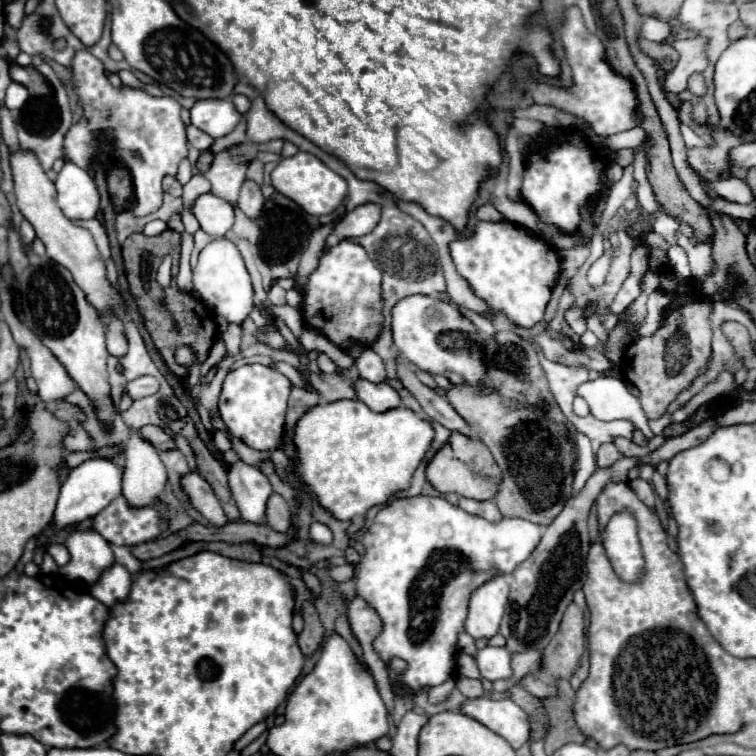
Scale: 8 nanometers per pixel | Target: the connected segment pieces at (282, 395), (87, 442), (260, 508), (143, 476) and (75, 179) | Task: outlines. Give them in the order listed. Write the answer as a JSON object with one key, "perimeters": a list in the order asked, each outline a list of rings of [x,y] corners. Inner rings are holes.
{"perimeters":[[[[246,364],[232,372],[228,372],[220,400],[218,400],[218,412],[224,420],[226,428],[232,436],[240,438],[246,446],[254,450],[276,450],[282,448],[282,436],[284,436],[284,414],[286,414],[286,400],[288,400],[288,378],[282,376],[272,366],[262,364]]],[[[74,428],[62,442],[66,450],[90,450],[92,448],[92,438],[84,432],[84,428]]],[[[234,462],[228,468],[228,484],[240,510],[240,516],[248,522],[262,524],[266,502],[272,494],[268,478],[258,468],[246,462]]],[[[138,430],[130,432],[122,476],[122,496],[128,506],[144,508],[156,504],[166,492],[166,468],[158,450]]],[[[66,162],[56,178],[58,206],[70,220],[86,220],[98,216],[100,194],[88,170]]]]}

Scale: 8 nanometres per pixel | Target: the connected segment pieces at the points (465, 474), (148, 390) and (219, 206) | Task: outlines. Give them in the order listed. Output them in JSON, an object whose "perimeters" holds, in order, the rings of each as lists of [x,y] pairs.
{"perimeters":[[[[452,432],[446,446],[434,456],[434,460],[428,464],[426,470],[428,482],[440,492],[440,494],[456,494],[464,498],[472,498],[478,502],[494,500],[502,482],[502,470],[492,458],[488,446],[476,438],[464,436],[460,432]]],[[[142,376],[142,378],[136,378],[132,382],[126,384],[126,392],[138,400],[138,398],[146,398],[146,396],[152,396],[156,394],[160,388],[160,382],[154,378],[154,376]]],[[[210,192],[200,194],[190,210],[196,216],[200,228],[214,238],[224,236],[234,224],[234,208],[230,206],[230,202]]]]}

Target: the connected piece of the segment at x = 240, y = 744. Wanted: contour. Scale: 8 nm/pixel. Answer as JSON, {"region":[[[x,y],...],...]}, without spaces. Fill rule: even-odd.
{"region":[[[265,721],[255,724],[250,728],[250,730],[248,730],[248,732],[246,732],[246,734],[244,734],[244,736],[242,736],[242,738],[240,738],[240,740],[238,740],[238,742],[236,742],[236,744],[234,744],[234,750],[238,750],[238,752],[240,752],[242,748],[246,748],[252,740],[256,740],[265,730]]]}

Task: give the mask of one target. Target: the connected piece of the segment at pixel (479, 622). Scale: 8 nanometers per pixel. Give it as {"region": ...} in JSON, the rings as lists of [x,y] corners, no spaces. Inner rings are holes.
{"region":[[[496,574],[482,586],[478,586],[468,602],[468,616],[464,630],[472,638],[492,638],[498,634],[504,608],[508,604],[508,580]]]}

